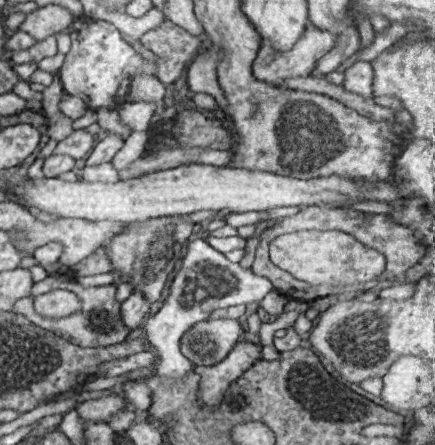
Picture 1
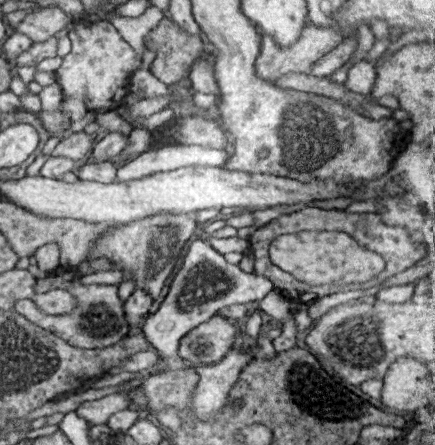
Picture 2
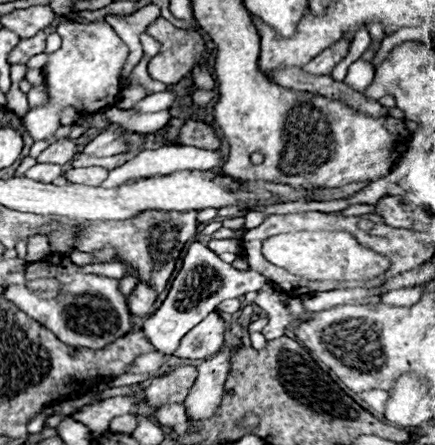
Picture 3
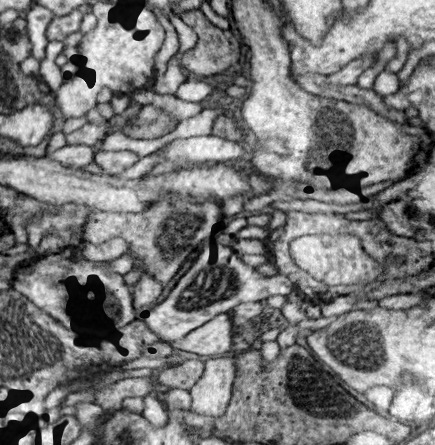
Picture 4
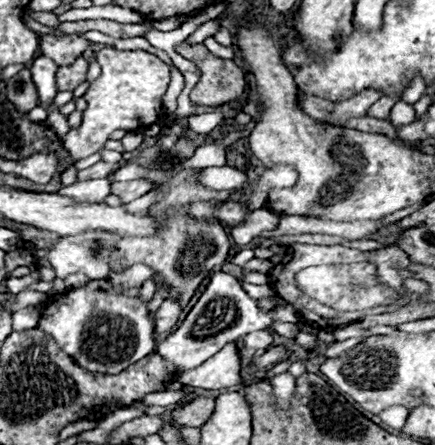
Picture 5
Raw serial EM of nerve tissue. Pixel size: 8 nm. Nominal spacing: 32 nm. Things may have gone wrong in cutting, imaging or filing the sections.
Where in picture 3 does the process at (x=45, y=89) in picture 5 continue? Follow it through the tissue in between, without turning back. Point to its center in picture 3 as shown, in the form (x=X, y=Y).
(x=2, y=46)

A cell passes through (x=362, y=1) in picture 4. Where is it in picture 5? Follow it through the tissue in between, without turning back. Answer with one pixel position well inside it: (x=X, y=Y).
(x=368, y=13)

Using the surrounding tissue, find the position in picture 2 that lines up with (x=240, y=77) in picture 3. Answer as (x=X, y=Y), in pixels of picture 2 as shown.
(x=240, y=79)

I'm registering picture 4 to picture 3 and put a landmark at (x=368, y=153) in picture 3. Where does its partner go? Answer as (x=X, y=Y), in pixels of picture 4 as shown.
(x=388, y=159)

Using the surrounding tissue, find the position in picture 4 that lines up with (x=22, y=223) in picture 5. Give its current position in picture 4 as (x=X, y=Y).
(x=2, y=190)

